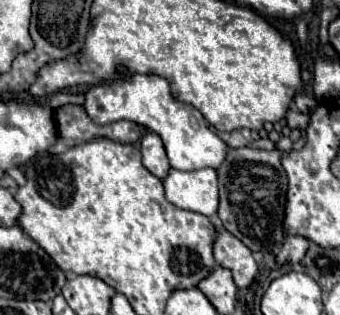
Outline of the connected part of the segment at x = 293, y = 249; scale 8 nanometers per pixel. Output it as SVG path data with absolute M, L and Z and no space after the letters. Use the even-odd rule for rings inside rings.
M288 235L284 239L284 243L282 243L282 249L280 249L276 261L280 265L282 263L298 263L306 255L308 247L310 247L310 241L306 237L302 237L302 235Z

